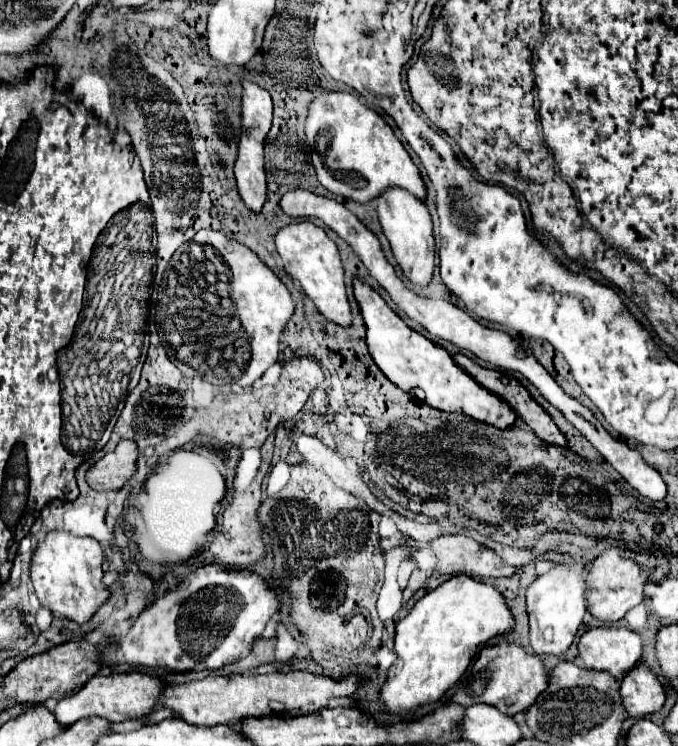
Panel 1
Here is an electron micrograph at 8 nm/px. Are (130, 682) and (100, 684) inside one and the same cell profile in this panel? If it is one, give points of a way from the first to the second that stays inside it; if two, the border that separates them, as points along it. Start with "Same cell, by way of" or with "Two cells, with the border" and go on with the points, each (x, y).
Same cell, by way of (115, 690)

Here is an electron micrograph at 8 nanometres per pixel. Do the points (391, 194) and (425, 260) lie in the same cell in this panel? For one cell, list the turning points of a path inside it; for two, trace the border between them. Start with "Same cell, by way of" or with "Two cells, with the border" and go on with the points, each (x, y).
Same cell, by way of (405, 229)

